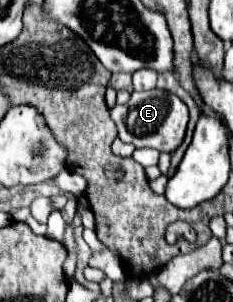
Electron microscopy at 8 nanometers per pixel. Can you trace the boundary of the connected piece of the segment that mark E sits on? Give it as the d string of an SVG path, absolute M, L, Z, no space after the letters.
M153 89L153 91L141 91L133 93L127 105L115 105L111 109L111 117L119 129L119 139L125 143L133 143L135 147L153 147L157 151L173 153L187 131L189 111L187 105L173 93Z

